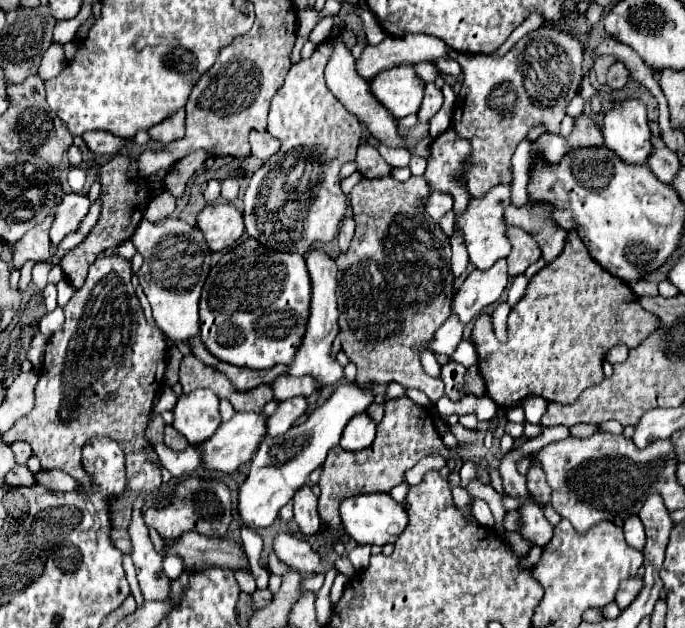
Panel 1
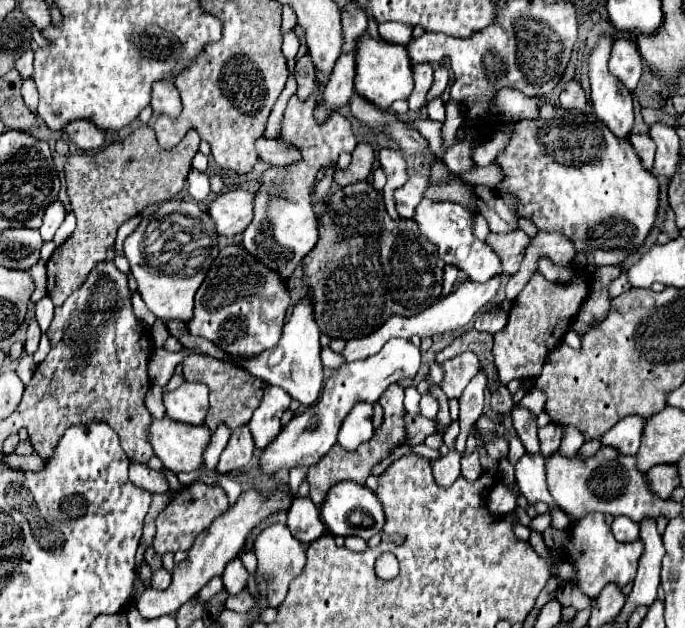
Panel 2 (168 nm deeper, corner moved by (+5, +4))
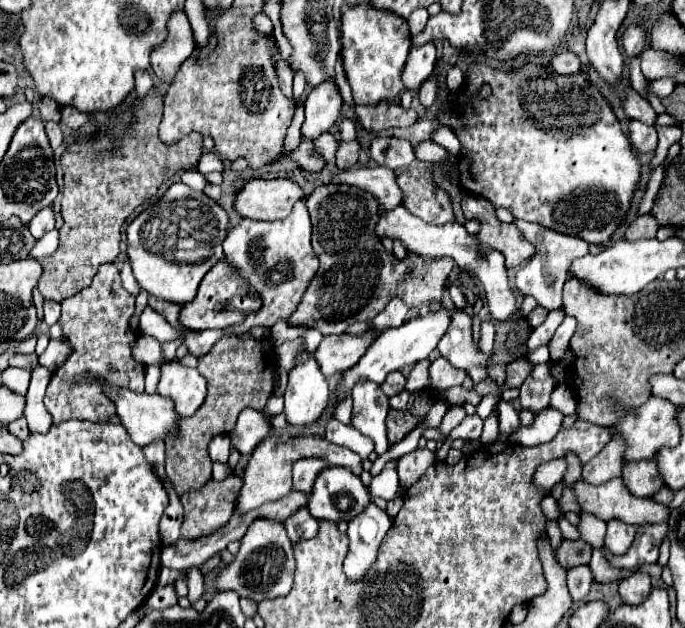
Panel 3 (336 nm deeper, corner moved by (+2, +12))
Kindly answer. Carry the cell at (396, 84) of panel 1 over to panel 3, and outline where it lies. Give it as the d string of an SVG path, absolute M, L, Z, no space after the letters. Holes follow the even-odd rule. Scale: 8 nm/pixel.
M344 4L340 18L340 58L344 64L346 80L352 88L356 104L380 104L396 98L404 84L400 80L408 50L412 46L406 20L392 16L392 12L376 12L372 4Z

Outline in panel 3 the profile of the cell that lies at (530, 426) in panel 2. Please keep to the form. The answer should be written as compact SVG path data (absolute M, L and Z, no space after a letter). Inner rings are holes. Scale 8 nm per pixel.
M552 360L544 362L544 364L536 364L532 368L530 376L520 386L522 408L532 410L532 412L540 412L540 410L548 408L550 394L552 394L554 386L556 386L554 376L550 372L550 366L552 366Z

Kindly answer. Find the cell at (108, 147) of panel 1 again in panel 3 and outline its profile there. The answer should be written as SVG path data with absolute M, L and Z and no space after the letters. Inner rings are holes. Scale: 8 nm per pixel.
M62 108L62 122L68 128L80 128L82 124L88 122L88 114L86 112L80 112L76 108Z

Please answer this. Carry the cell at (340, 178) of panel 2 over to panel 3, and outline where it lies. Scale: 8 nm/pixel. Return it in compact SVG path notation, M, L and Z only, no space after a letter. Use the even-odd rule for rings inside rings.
M358 140L340 142L338 150L336 150L336 166L338 166L338 170L350 170L358 162L358 152L360 152Z

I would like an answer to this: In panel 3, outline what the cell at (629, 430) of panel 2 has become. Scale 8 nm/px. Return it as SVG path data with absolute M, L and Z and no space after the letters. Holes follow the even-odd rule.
M612 438L604 450L600 450L600 454L596 454L588 464L582 466L582 480L588 482L588 484L604 484L608 482L610 478L616 478L620 476L622 472L622 466L624 466L624 440L620 438Z

